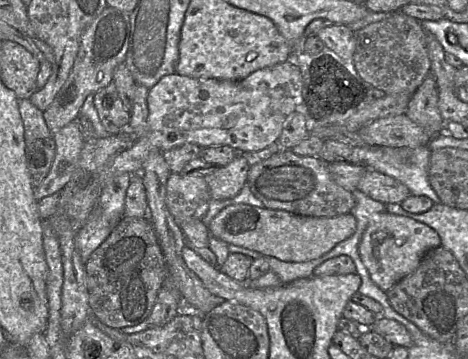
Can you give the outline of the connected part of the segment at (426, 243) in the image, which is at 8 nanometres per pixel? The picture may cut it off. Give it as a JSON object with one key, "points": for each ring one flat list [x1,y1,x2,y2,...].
{"points":[[385,210,371,219,360,240,358,251,372,281,387,292,397,282,413,273,429,250,440,245,438,233,430,226]]}

